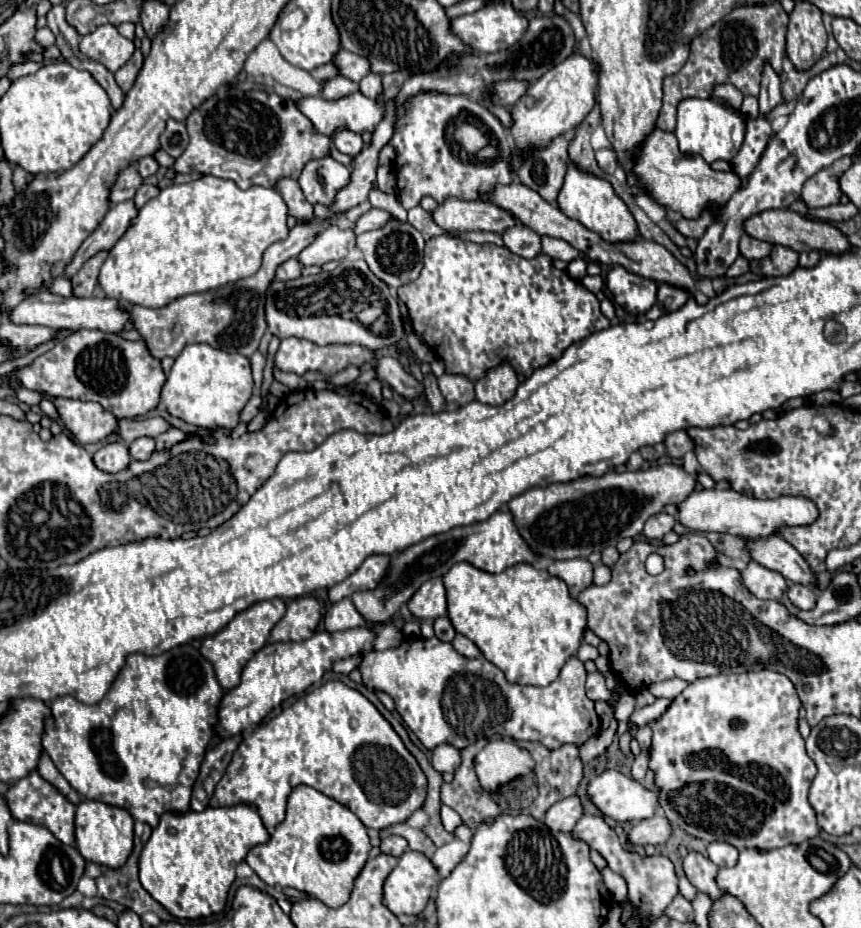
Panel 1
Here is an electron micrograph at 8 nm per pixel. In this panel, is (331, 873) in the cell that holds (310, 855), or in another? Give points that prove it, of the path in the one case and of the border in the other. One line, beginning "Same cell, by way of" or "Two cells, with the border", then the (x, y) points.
Same cell, by way of (322, 863)

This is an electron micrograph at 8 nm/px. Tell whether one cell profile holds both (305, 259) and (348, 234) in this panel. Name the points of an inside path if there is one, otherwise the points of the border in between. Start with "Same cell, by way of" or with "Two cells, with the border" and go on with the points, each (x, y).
Same cell, by way of (326, 242)

